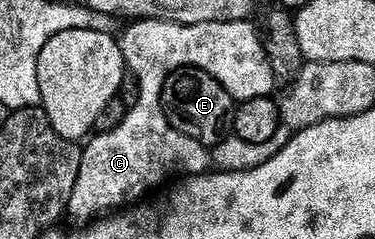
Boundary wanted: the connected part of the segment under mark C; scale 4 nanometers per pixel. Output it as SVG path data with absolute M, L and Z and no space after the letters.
M133 21L126 26L127 30L124 31L123 37L118 38L118 42L123 57L131 57L131 63L126 68L135 65L135 69L139 69L137 79L140 80L140 99L138 104L130 109L121 127L94 138L95 153L89 147L83 149L81 171L77 171L77 187L73 187L73 195L67 204L67 213L70 216L75 216L79 221L91 221L110 209L123 211L142 202L146 198L143 196L146 195L147 189L165 184L170 177L180 176L181 179L187 179L204 176L210 170L208 167L212 166L213 157L208 148L200 141L177 132L167 120L167 113L163 110L163 88L167 77L171 73L179 72L175 68L177 65L180 69L200 69L213 75L213 79L217 79L217 83L221 83L221 87L225 87L231 97L239 93L235 99L239 103L257 99L255 93L262 93L264 97L272 96L276 92L274 89L277 88L277 82L269 67L269 59L263 50L256 26L247 29L250 24L251 21L201 23L203 29L195 29L192 25L174 25L168 21Z

